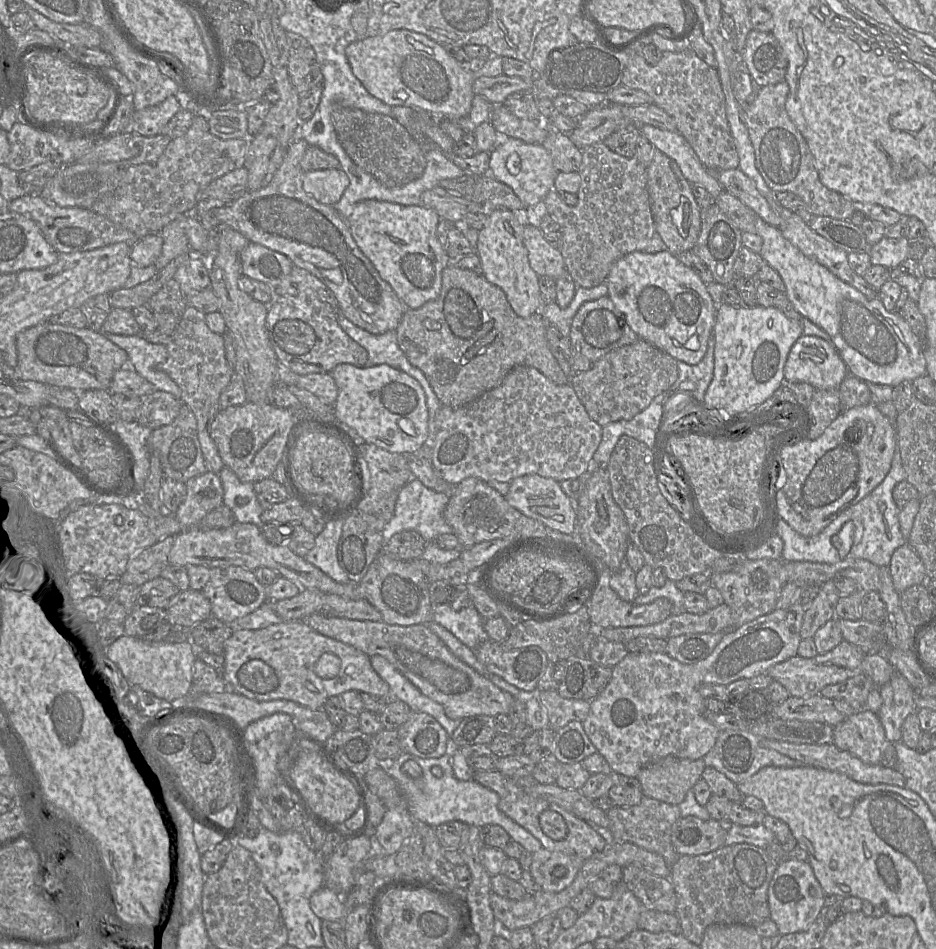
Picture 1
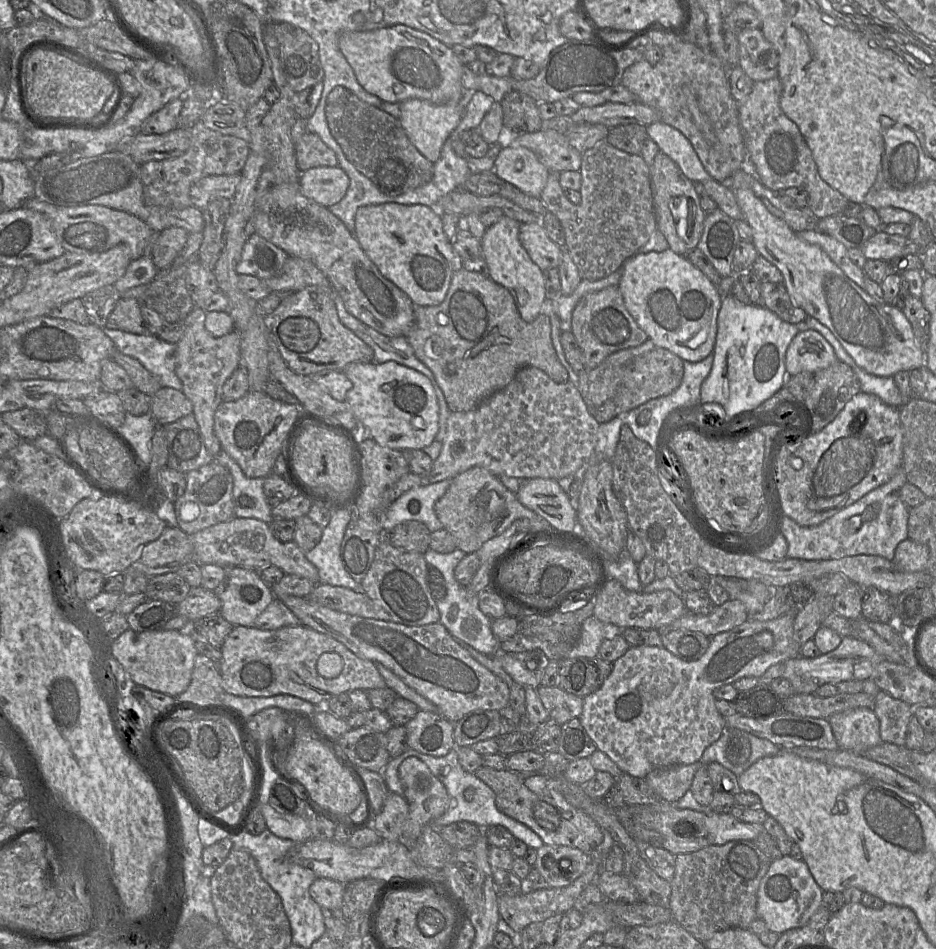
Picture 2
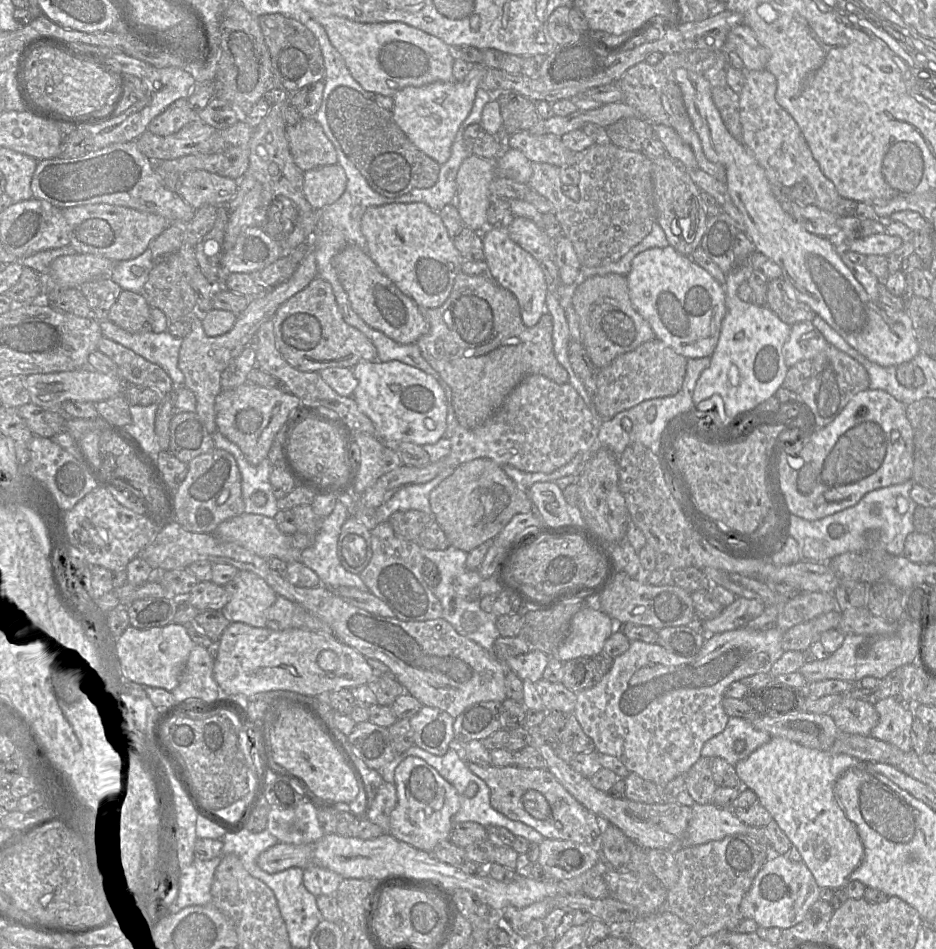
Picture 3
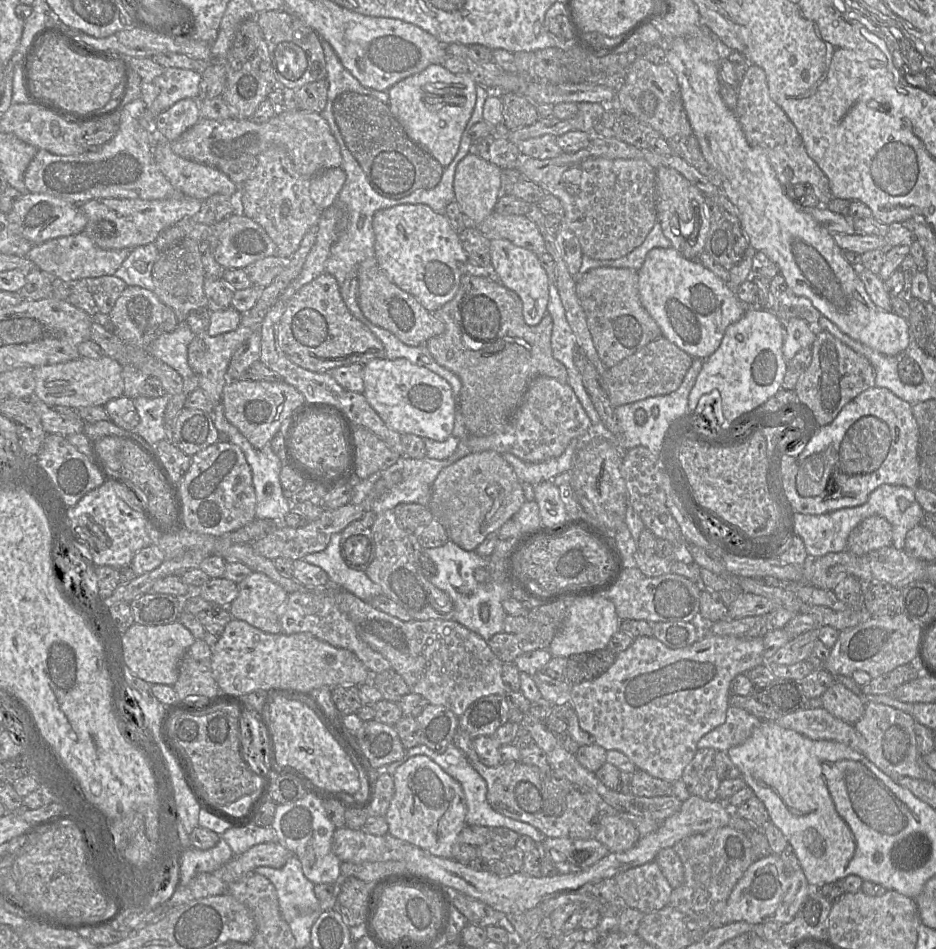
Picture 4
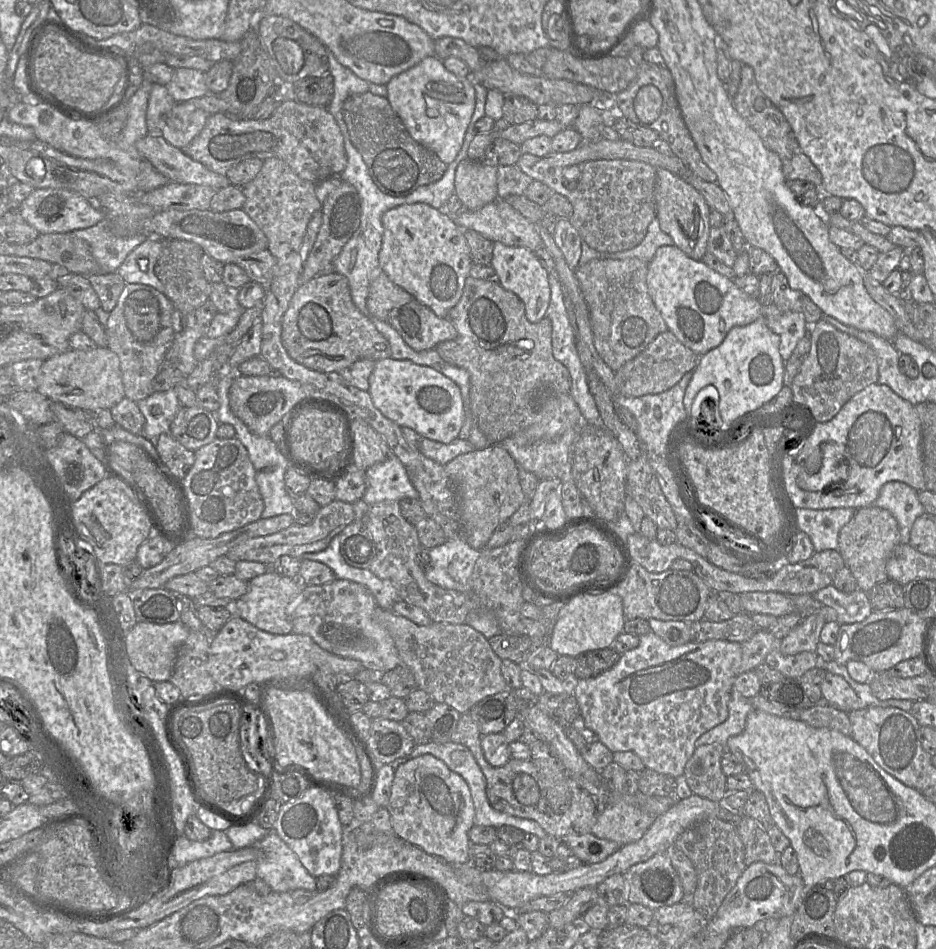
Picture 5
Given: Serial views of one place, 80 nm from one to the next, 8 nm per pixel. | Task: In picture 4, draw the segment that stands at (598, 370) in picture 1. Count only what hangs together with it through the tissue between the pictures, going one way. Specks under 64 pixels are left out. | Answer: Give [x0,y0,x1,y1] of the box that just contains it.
[601,337,693,408]

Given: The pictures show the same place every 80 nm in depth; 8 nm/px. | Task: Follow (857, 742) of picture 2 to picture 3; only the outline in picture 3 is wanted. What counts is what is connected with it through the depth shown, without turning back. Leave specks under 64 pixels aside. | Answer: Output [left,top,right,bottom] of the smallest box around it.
[827,698,879,736]

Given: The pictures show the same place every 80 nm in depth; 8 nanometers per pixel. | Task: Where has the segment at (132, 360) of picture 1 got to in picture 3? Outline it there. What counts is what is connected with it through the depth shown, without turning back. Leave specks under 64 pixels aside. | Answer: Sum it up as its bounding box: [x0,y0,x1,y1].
[100,320,186,387]

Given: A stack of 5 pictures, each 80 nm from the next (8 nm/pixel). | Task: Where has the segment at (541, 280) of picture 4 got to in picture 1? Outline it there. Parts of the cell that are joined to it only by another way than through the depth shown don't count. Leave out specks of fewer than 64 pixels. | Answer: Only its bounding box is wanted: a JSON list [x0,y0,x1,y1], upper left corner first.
[476,208,542,318]

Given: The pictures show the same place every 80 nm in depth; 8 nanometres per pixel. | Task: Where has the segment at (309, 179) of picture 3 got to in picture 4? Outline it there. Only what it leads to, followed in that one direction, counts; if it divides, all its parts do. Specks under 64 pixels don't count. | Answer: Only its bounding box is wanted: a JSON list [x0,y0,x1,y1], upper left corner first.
[310,167,346,210]

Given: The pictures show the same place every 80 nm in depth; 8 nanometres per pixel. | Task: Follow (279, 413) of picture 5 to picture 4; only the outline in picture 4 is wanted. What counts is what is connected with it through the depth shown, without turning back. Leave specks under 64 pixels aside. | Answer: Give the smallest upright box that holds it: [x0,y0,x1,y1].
[222,379,305,449]

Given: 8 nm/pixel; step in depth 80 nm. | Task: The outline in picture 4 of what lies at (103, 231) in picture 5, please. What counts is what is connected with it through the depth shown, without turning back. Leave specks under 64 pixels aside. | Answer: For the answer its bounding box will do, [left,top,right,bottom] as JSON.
[27,232,132,281]

